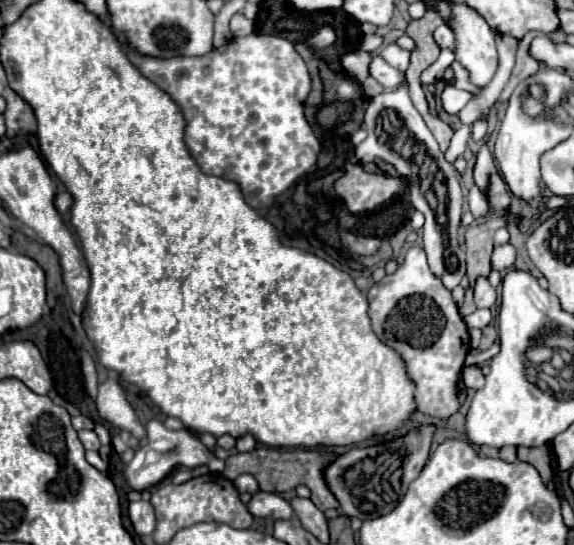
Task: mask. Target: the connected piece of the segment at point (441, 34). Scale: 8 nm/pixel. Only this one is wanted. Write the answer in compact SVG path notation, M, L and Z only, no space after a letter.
M441 25L435 29L435 43L441 47L441 49L451 49L455 51L455 33L449 25Z

